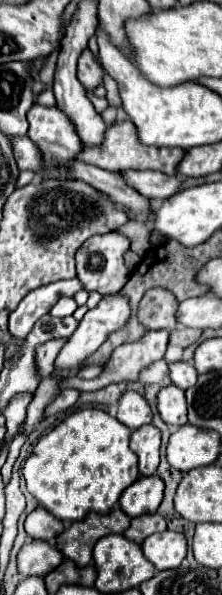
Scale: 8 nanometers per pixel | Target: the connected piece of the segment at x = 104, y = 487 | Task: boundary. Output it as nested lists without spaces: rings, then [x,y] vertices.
[[[86,407],[80,411],[74,411],[70,417],[66,417],[56,429],[52,429],[48,435],[44,435],[32,455],[26,459],[22,467],[22,475],[26,479],[26,489],[38,499],[38,503],[48,509],[54,517],[62,521],[78,521],[86,519],[88,513],[108,513],[120,499],[122,491],[134,483],[138,473],[138,457],[132,453],[130,445],[130,429],[126,429],[116,417],[110,417],[100,407]]]

